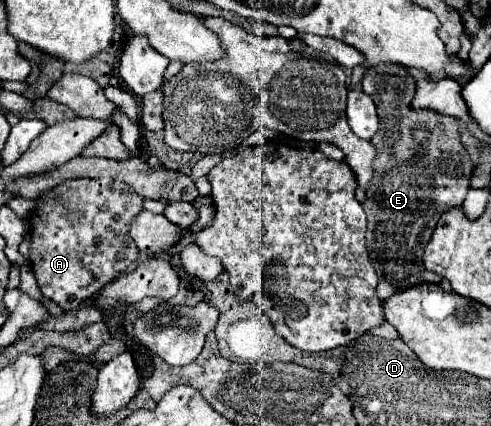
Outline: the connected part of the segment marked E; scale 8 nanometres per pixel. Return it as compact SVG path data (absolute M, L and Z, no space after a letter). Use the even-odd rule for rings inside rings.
M380 64L370 68L362 78L362 90L374 100L380 116L380 128L370 138L378 156L372 162L374 174L366 188L366 202L362 204L368 218L366 248L378 274L380 300L414 284L438 284L442 280L438 274L426 272L422 254L440 216L464 202L472 176L472 160L460 144L458 120L412 108L414 80L400 76L406 80L396 84L396 74L404 74L404 68Z

